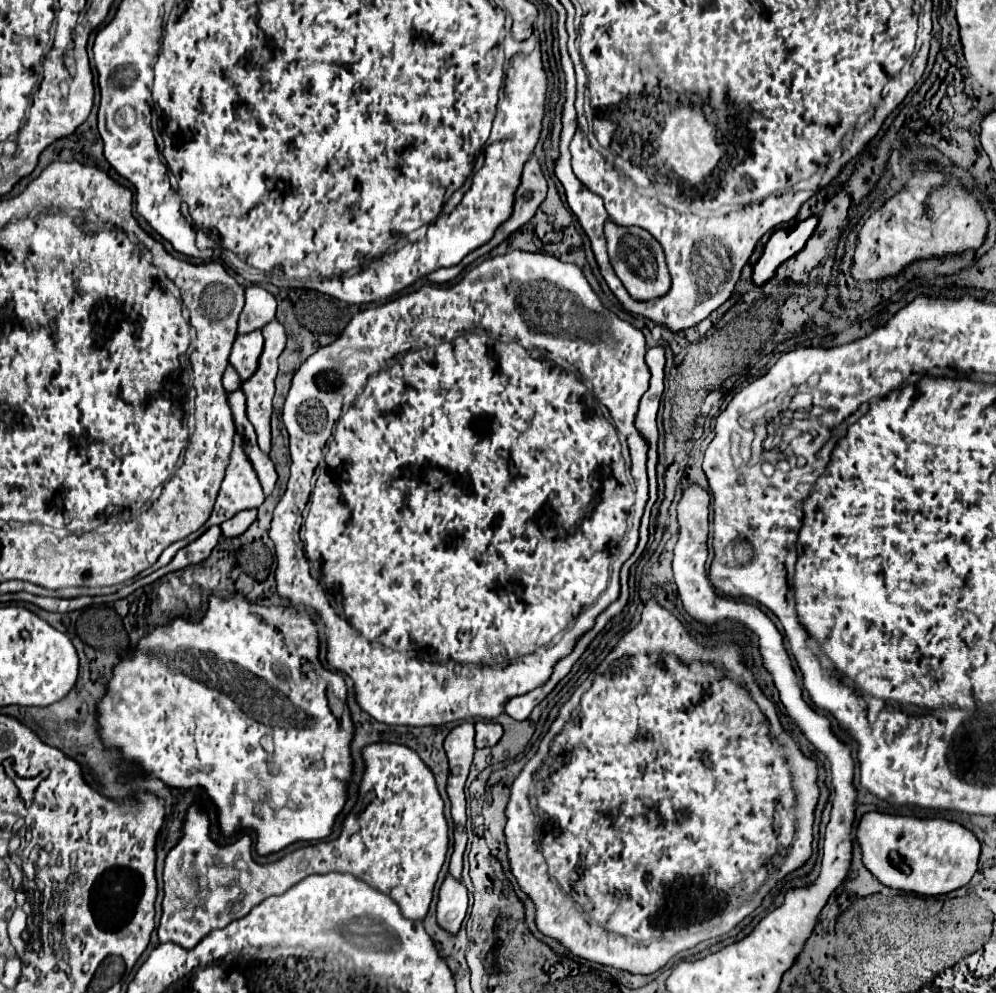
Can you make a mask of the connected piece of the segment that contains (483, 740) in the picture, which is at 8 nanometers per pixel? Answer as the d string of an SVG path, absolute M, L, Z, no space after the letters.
M476 722L476 748L494 746L502 736L502 726L498 722Z

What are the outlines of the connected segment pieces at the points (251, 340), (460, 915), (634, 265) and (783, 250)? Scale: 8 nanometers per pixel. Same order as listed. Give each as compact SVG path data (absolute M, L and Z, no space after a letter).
M258 330L236 338L232 346L232 354L230 354L230 364L236 368L242 380L248 380L258 368L262 346L264 346L264 338L262 338L262 332Z
M446 874L438 890L438 924L450 934L456 934L466 916L466 908L468 908L466 886L460 880Z
M608 220L604 224L604 236L608 242L610 264L634 300L638 300L638 302L654 300L654 298L664 296L670 290L670 274L668 274L668 268L664 262L662 246L646 230L636 228L636 226L630 226L630 228L618 226Z
M812 216L804 222L798 222L798 224L792 224L788 228L774 232L770 236L760 260L754 264L754 272L752 272L754 286L766 284L776 274L776 268L782 262L786 262L790 256L800 252L804 248L806 240L812 236L816 224L818 224L818 218Z

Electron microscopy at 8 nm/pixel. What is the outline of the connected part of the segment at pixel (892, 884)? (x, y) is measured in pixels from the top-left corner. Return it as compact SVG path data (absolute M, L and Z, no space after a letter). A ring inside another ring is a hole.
M868 812L858 824L856 838L862 848L864 866L888 888L938 896L958 890L978 870L980 842L964 826L944 818L914 818ZM908 866L908 870L900 870Z

